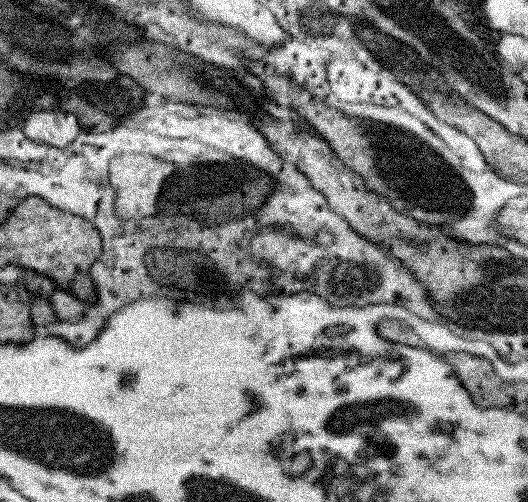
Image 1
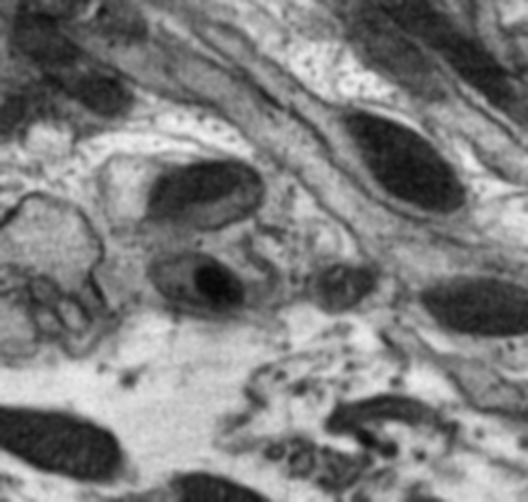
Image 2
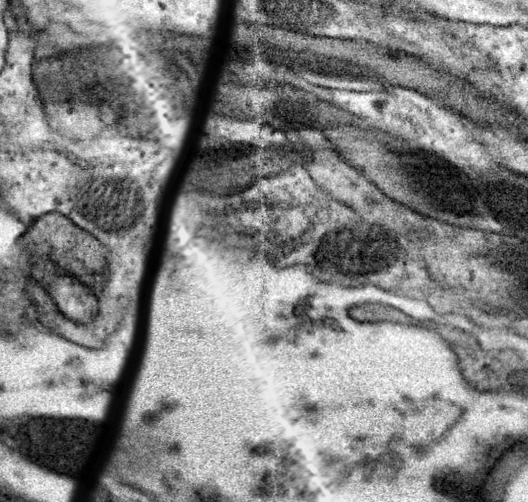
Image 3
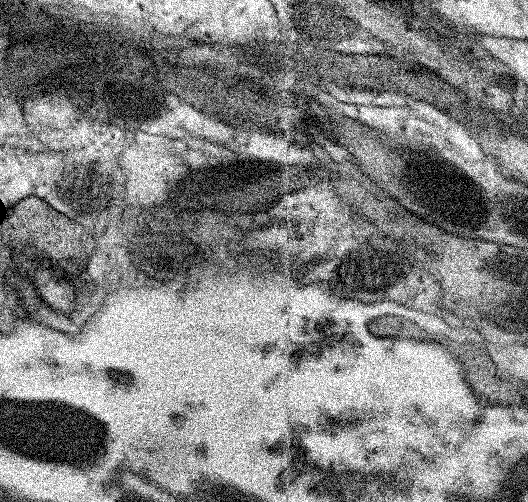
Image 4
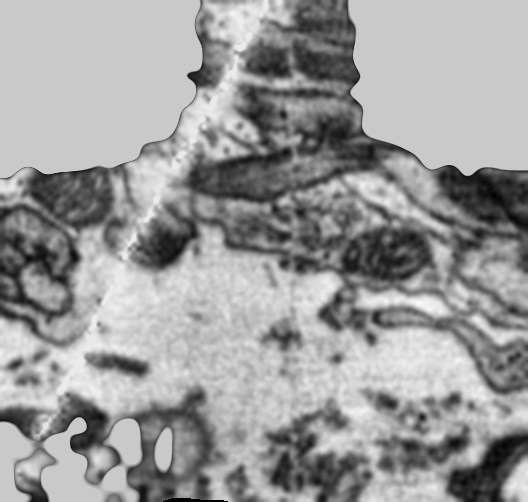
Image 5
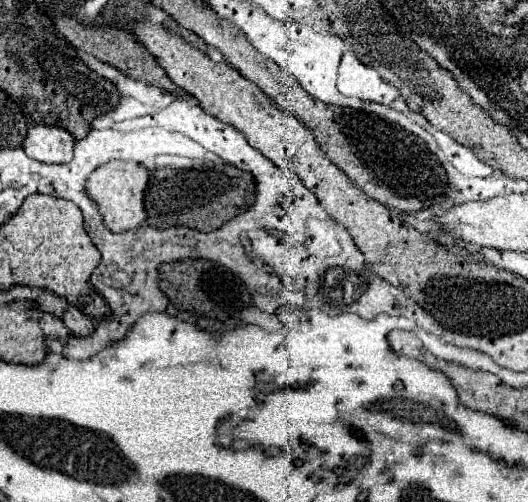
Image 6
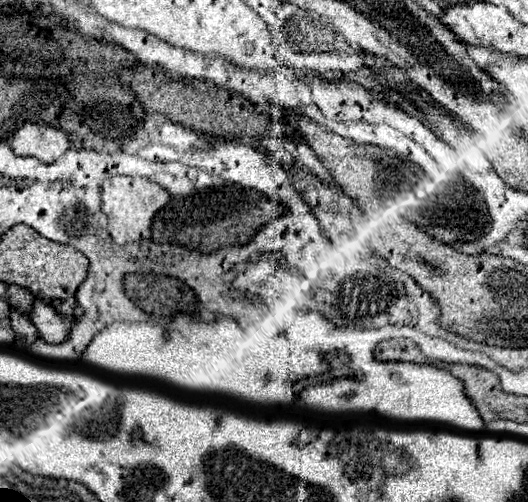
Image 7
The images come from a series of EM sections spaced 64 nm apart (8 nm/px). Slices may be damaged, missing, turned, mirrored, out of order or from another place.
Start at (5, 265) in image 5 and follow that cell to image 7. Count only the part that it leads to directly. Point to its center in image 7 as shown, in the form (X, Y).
(21, 299)

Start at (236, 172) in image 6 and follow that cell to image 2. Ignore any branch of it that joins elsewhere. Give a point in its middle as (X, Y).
(209, 196)

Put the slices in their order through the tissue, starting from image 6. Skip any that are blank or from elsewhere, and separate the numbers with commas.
6, 2, 1, 7, 4, 3, 5

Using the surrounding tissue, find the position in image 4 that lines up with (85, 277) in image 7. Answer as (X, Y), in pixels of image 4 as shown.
(97, 250)

